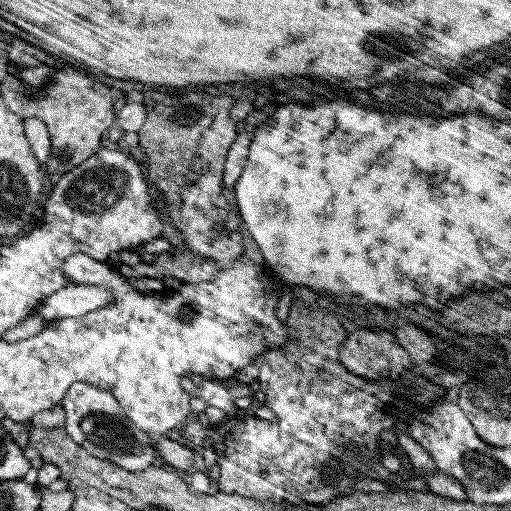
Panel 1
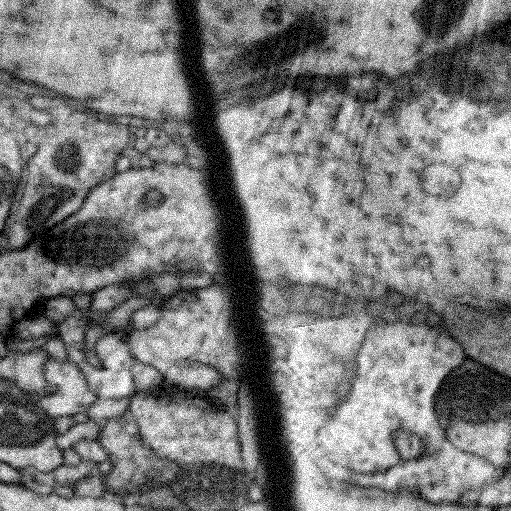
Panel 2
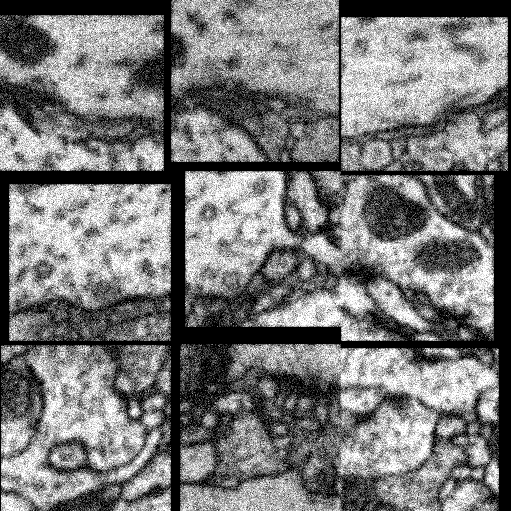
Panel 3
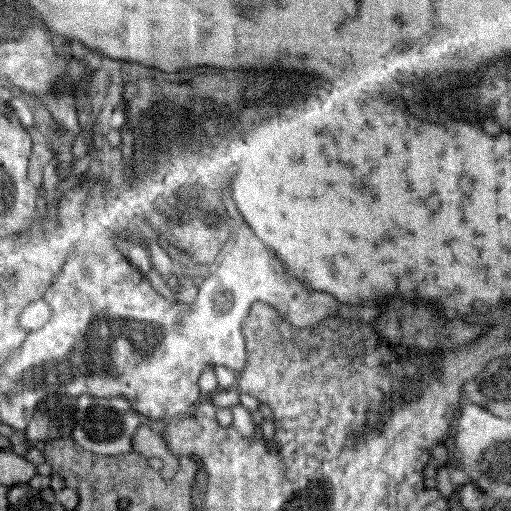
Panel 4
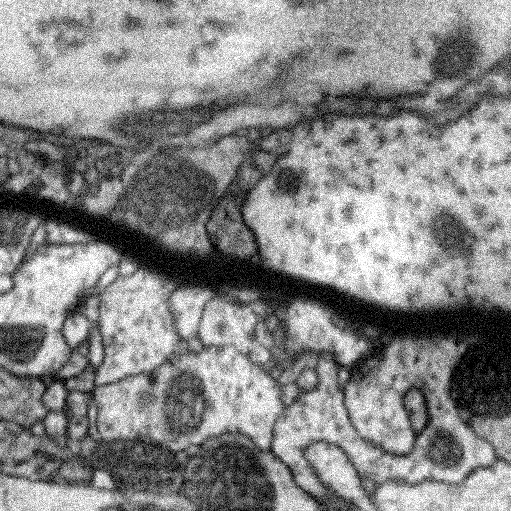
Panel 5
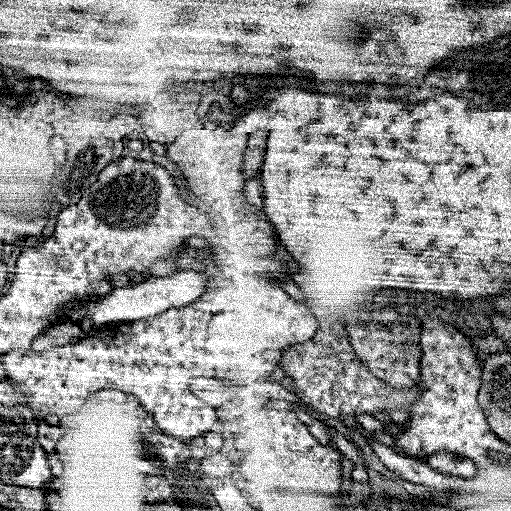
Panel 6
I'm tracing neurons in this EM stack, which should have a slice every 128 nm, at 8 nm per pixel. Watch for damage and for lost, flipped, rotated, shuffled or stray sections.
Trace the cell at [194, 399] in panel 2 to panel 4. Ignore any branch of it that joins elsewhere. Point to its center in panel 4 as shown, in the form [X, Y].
[106, 426]

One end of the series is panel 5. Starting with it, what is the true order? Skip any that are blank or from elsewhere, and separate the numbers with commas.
5, 2, 3, 6, 1, 4

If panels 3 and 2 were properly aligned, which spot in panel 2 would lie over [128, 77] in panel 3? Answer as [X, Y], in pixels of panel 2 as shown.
[349, 38]

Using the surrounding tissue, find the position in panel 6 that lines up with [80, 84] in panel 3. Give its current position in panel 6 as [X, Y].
[411, 45]

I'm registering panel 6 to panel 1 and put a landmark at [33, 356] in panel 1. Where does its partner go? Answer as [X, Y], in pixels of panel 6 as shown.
[56, 365]

